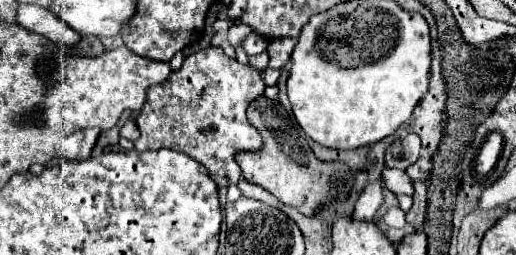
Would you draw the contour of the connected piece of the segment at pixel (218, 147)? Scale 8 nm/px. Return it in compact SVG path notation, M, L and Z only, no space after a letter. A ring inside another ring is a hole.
M217 46L187 56L181 70L171 72L165 82L147 90L147 102L137 116L141 136L135 142L135 150L175 148L201 162L219 186L237 184L241 168L235 162L235 154L263 146L259 132L249 124L246 115L249 102L265 90L261 76L263 70L229 58Z

